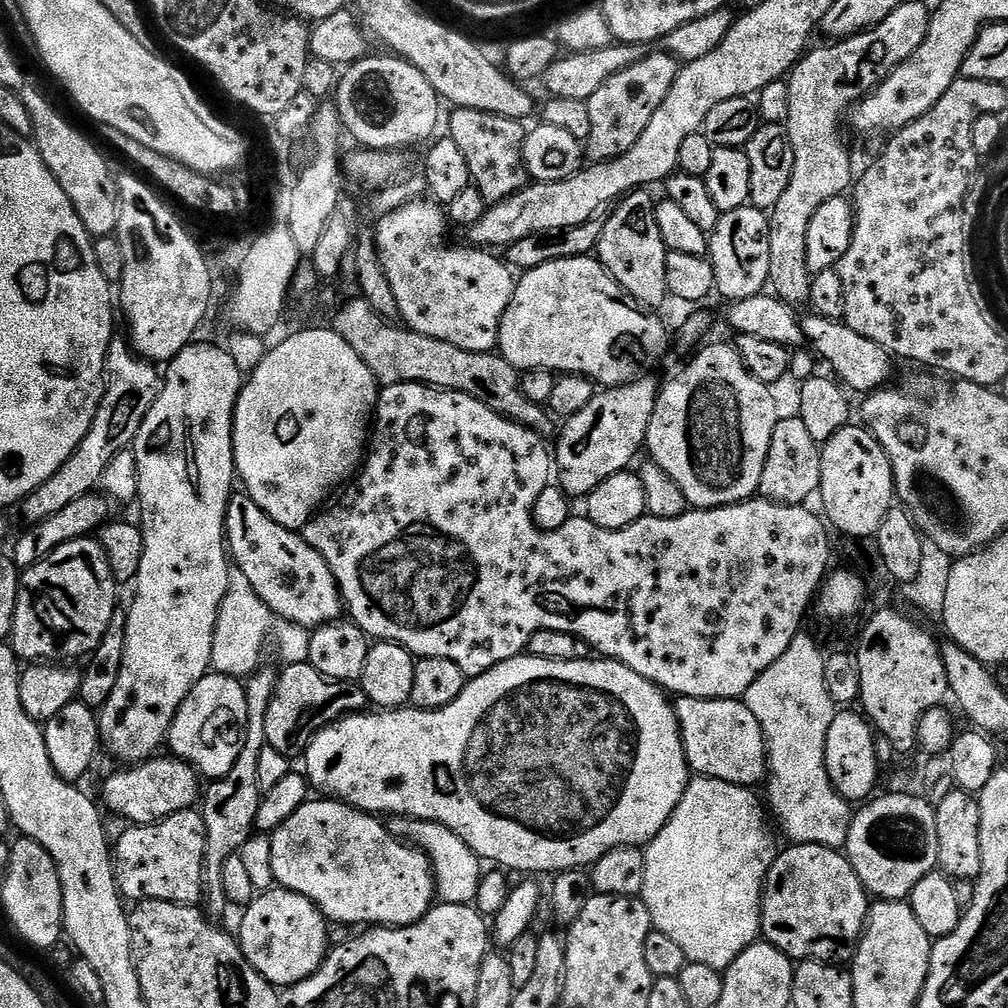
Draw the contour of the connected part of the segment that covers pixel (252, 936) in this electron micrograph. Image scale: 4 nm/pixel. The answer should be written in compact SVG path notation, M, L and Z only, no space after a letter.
M276 886L270 892L259 893L243 912L244 917L240 920L240 932L238 931L240 950L248 960L248 965L258 974L262 974L262 978L266 978L269 984L280 990L291 988L292 985L310 978L310 974L320 969L320 964L330 951L330 924L324 919L320 909L304 896Z

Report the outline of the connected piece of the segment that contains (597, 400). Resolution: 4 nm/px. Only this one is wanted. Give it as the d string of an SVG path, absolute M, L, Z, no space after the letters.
M641 378L620 388L604 388L574 418L563 421L560 441L556 448L554 444L554 472L559 488L569 498L587 498L603 480L631 465L628 463L645 447L657 395L658 384L652 378Z

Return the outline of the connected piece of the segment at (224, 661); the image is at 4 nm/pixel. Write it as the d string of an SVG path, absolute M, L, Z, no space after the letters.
M237 570L229 571L226 598L222 598L220 603L220 613L214 630L211 671L218 672L221 676L251 676L261 667L263 660L260 659L264 656L264 647L272 635L276 635L276 648L280 651L284 664L302 664L307 661L310 654L309 629L277 619L275 613L250 586L246 575Z

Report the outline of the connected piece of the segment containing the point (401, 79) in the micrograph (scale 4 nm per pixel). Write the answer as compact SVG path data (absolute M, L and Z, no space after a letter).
M369 54L356 64L349 64L343 69L334 93L334 103L340 120L344 124L344 132L357 140L357 145L373 150L405 150L420 144L423 140L431 141L437 135L436 127L441 127L440 108L442 101L440 95L426 82L424 75L410 62L391 54Z

